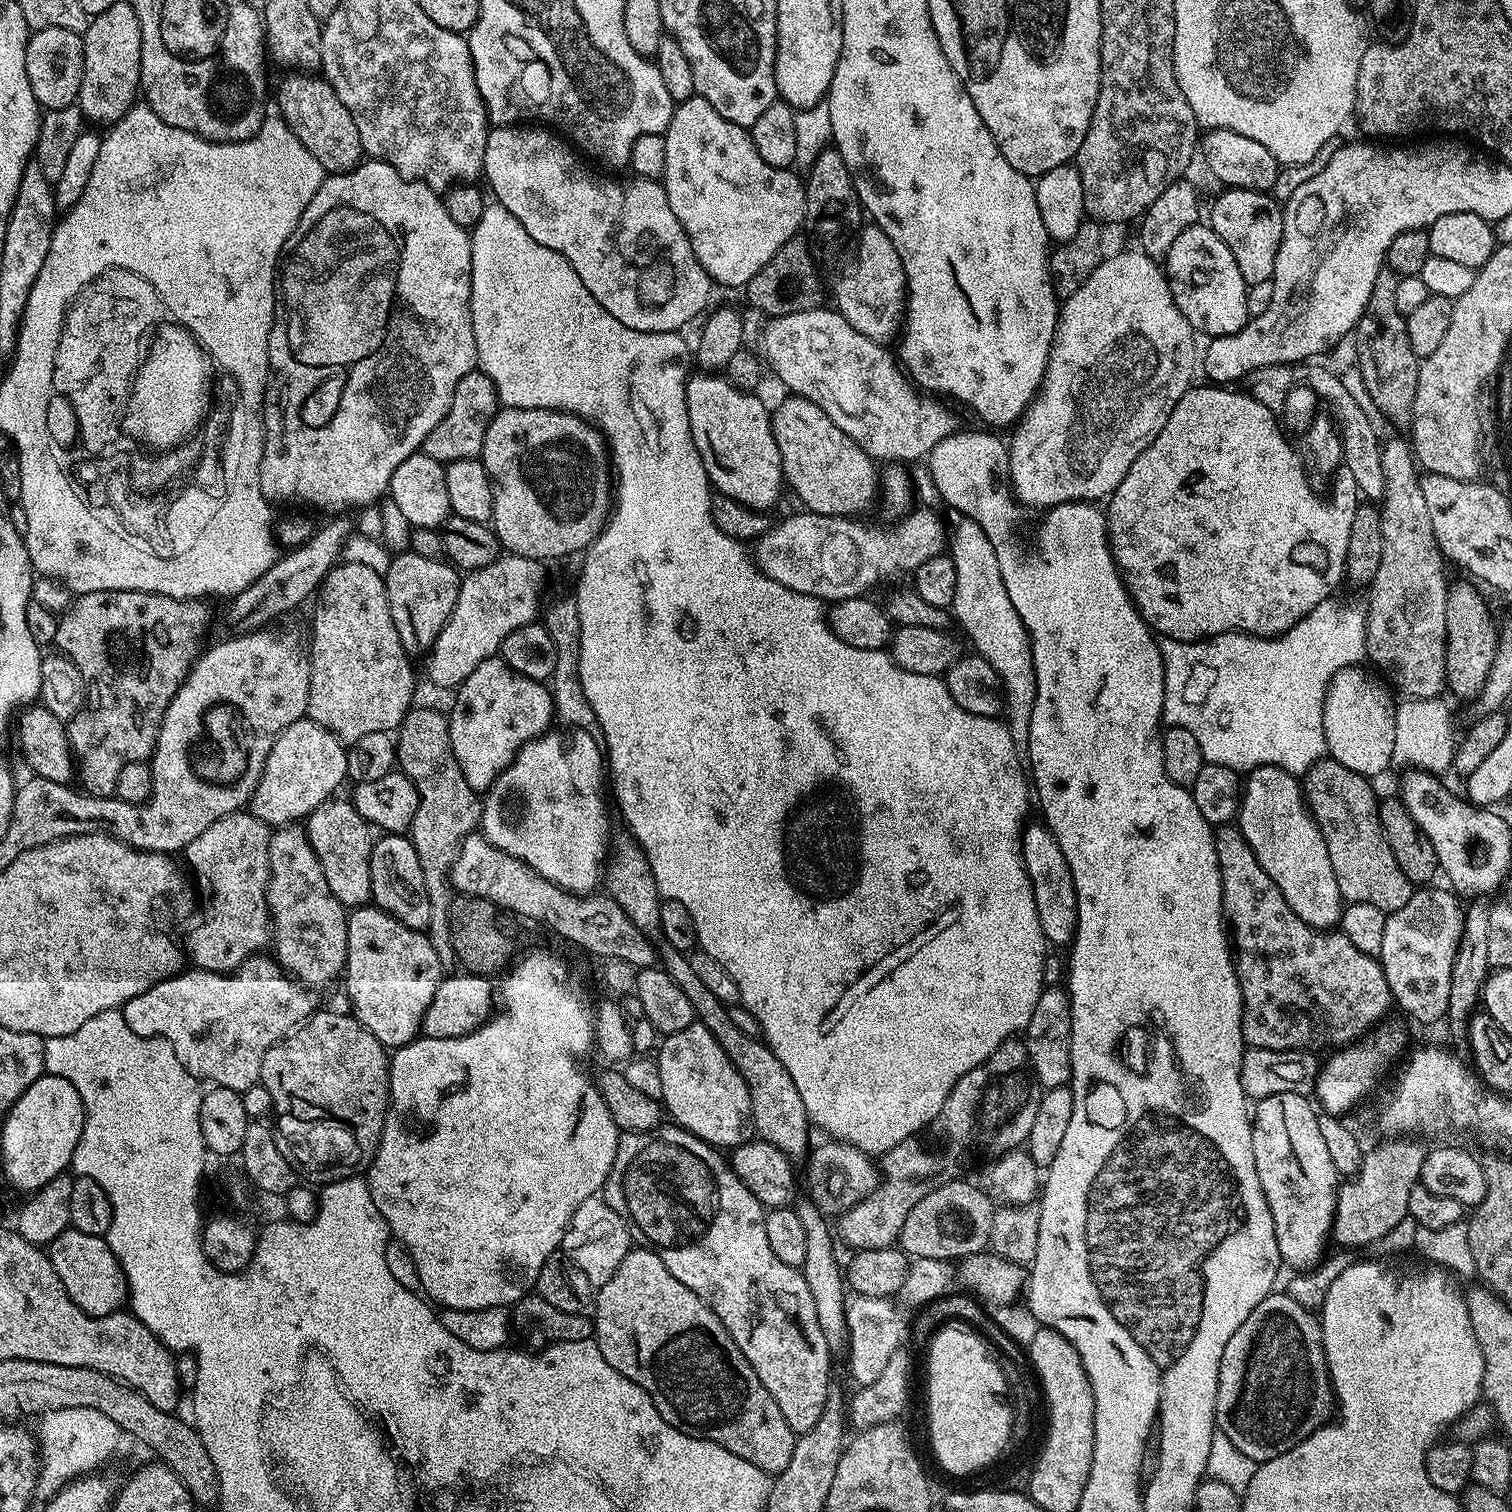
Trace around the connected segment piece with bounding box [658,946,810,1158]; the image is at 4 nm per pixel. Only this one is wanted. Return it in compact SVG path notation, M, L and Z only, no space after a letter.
M664 946L659 949L658 956L664 971L670 974L670 978L674 978L674 982L678 982L678 986L682 986L686 998L690 998L690 1006L698 1023L706 1026L710 1034L714 1034L718 1046L726 1050L730 1062L734 1062L738 1074L742 1074L750 1090L752 1127L755 1135L782 1150L789 1158L797 1158L796 1156L800 1155L803 1157L810 1148L810 1143L808 1144L810 1121L806 1114L806 1106L802 1106L802 1094L798 1094L798 1086L794 1086L794 1078L790 1078L790 1070L782 1066L780 1059L768 1049L763 1039L744 1034L734 1026L728 1008L721 1000L714 998L714 994L710 994L710 989L699 980L698 974L694 974L685 953Z

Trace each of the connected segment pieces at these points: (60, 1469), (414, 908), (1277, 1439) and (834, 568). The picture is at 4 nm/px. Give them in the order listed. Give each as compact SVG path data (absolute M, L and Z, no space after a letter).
M85 1408L74 1410L54 1410L45 1412L39 1417L39 1483L38 1492L44 1498L51 1497L57 1488L63 1488L69 1480L81 1474L91 1473L103 1460L112 1456L116 1448L116 1425L107 1423L102 1414Z
M384 834L373 843L370 854L370 890L371 903L386 914L398 918L402 926L410 926L416 932L424 932L430 926L430 894L426 894L422 862L418 862L418 850L414 850L407 835Z
M1273 1291L1250 1310L1250 1318L1234 1330L1234 1338L1230 1338L1226 1350L1222 1350L1222 1362L1218 1366L1216 1427L1238 1446L1238 1450L1242 1450L1242 1454L1246 1454L1246 1458L1263 1462L1298 1446L1298 1442L1331 1417L1328 1416L1331 1412L1333 1415L1332 1379L1328 1376L1328 1363L1324 1357L1320 1321L1309 1309L1294 1302L1287 1291Z
M917 507L915 510L909 511L908 515L899 521L897 528L867 528L864 524L859 524L859 519L850 516L827 516L826 514L818 514L817 512L810 512L807 510L800 510L797 516L788 516L781 524L776 523L769 527L765 536L759 537L754 544L754 559L756 565L762 569L770 578L774 578L776 582L782 582L782 586L786 586L790 590L794 590L798 594L810 594L814 598L818 598L822 602L835 602L837 600L849 600L855 596L862 596L871 593L871 588L875 586L879 580L886 576L894 576L898 572L905 572L911 574L917 568L922 566L922 562L930 562L930 558L941 555L946 548L946 528L944 532L944 524L940 521L940 516L936 512L931 512L928 508Z

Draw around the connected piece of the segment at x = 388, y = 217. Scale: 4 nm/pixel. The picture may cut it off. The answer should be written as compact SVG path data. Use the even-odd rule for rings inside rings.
M371 158L365 159L358 167L352 168L349 172L325 175L322 186L318 186L318 194L314 194L314 198L310 198L310 206L306 206L306 210L302 210L302 218L298 222L294 234L290 234L290 238L286 238L284 251L278 261L276 317L272 323L270 338L268 339L268 371L270 375L264 391L262 409L265 426L265 450L262 454L261 488L265 498L276 506L277 504L309 504L312 508L321 508L324 512L332 512L328 514L348 514L351 513L351 508L364 508L367 504L374 503L380 495L383 497L387 493L388 483L394 470L398 470L398 466L402 466L402 462L406 462L406 458L410 458L414 453L421 451L423 442L430 434L430 430L434 430L434 426L438 426L438 422L442 422L446 410L450 410L450 402L454 398L454 390L458 386L458 382L462 382L462 378L466 378L466 374L470 374L477 367L474 326L472 325L472 311L470 310L471 301L472 241L465 228L458 226L458 222L454 222L454 218L450 218L450 214L446 214L446 206L437 189L426 186L421 180L408 180L402 174L398 174L398 170L394 170L394 166Z

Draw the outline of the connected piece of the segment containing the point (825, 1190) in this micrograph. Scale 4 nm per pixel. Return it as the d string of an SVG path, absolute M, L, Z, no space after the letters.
M827 1143L821 1148L813 1147L807 1157L807 1160L809 1159L807 1199L815 1204L825 1217L839 1218L878 1188L882 1178L877 1163L867 1153L849 1144Z

